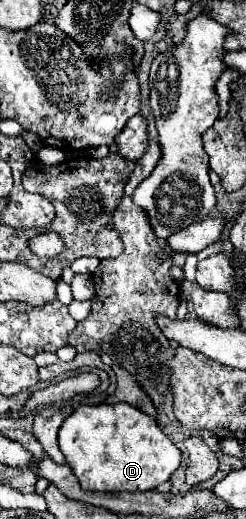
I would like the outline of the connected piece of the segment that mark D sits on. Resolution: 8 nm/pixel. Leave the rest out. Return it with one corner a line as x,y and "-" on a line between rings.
116,402
116,404
98,404
98,406
80,406
76,408
58,430
58,446
76,474
80,486
90,492
146,492
154,490
158,484
170,480
178,470
182,452
166,438
154,418
140,412
138,408

